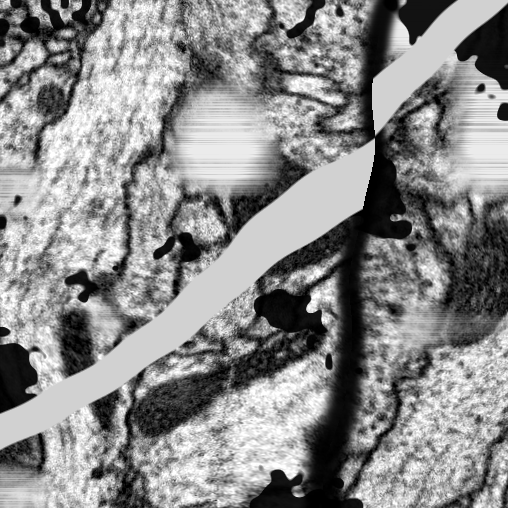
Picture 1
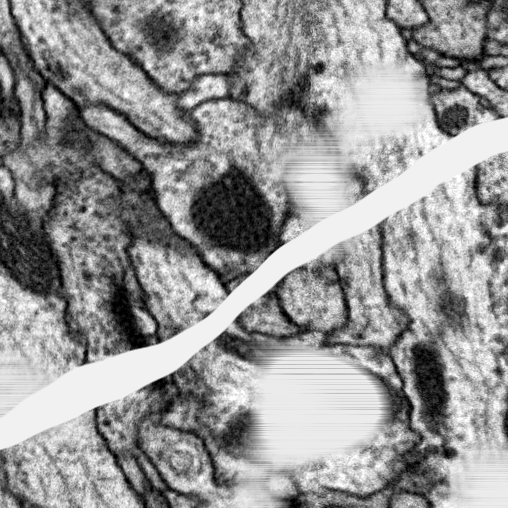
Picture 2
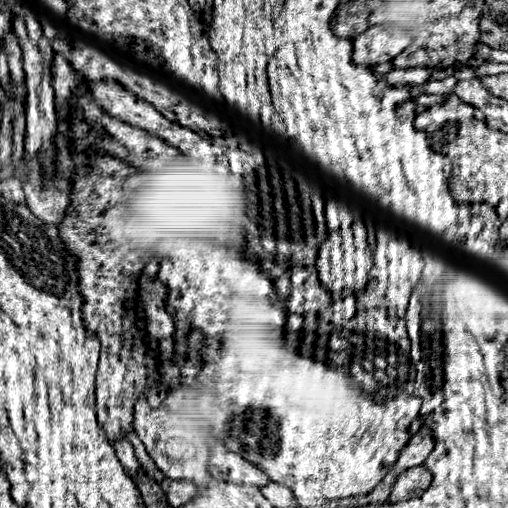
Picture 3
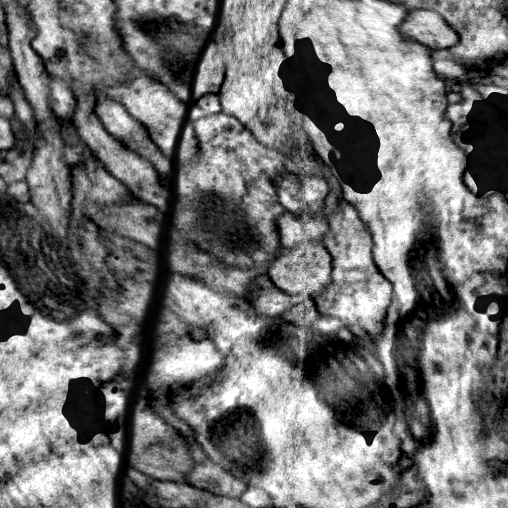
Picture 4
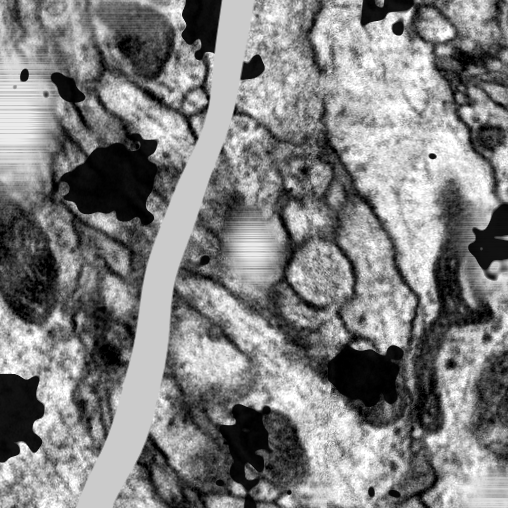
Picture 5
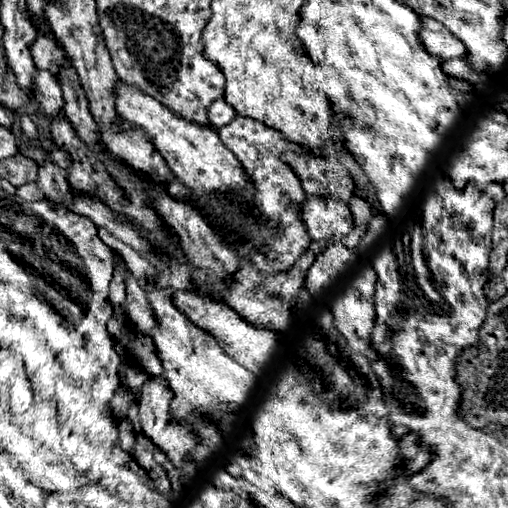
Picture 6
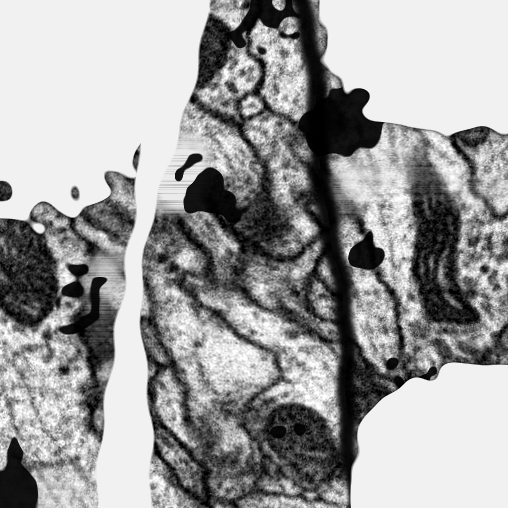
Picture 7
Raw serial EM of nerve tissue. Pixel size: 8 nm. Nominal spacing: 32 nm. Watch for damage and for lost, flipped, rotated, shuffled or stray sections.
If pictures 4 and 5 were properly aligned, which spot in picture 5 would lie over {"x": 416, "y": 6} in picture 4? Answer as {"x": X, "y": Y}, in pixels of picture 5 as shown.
{"x": 420, "y": 3}

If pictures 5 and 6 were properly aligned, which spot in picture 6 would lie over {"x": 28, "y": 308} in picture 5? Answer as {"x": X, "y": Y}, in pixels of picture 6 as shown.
{"x": 64, "y": 305}

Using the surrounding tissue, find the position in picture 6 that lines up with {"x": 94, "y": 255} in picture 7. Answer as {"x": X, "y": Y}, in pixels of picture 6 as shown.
{"x": 118, "y": 266}

